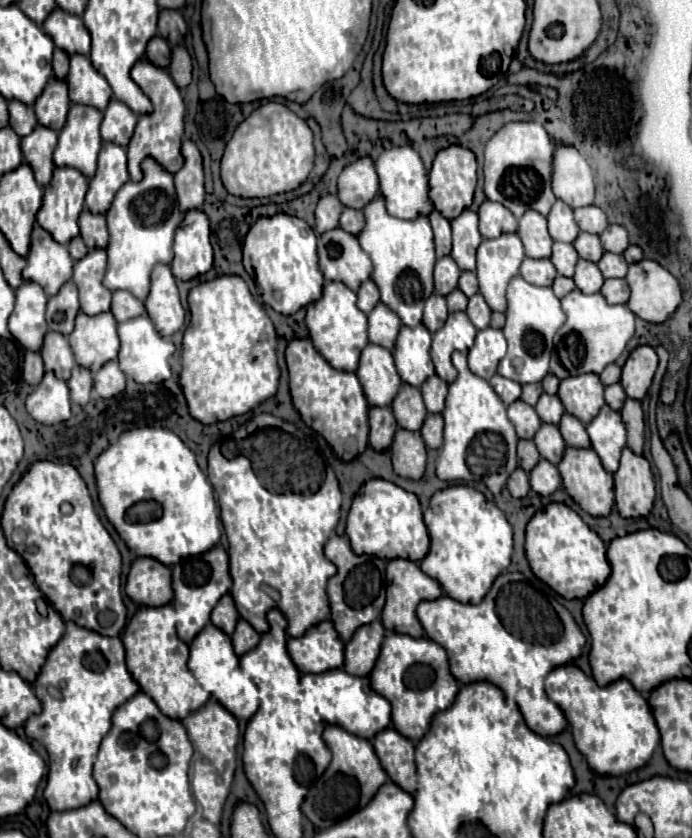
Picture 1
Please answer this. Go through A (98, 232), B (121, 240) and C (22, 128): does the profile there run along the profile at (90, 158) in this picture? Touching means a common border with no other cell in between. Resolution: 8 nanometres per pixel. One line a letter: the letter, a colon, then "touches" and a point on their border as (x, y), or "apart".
A: apart
B: apart
C: apart

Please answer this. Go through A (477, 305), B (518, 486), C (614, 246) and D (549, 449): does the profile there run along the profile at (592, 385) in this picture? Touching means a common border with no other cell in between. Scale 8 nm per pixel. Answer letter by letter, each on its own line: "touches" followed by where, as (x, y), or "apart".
A: apart
B: apart
C: apart
D: apart

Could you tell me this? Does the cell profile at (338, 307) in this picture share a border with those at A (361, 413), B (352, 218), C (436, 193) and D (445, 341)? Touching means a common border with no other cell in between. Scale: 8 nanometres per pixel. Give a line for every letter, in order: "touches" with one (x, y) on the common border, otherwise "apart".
A: touches (327, 360)
B: apart
C: apart
D: apart

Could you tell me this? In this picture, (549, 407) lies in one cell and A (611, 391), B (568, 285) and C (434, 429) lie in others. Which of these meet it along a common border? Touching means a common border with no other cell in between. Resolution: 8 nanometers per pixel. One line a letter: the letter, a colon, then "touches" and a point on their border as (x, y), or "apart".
A: apart
B: apart
C: apart

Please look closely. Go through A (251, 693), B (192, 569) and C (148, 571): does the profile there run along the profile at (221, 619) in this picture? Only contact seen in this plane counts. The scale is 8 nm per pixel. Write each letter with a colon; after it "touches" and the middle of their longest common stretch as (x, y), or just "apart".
A: touches (220, 628)
B: touches (215, 605)
C: apart

